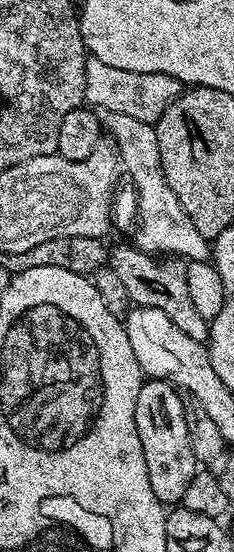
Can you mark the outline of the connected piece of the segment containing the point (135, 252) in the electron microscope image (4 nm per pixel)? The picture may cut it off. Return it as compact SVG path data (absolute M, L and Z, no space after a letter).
M128 243L110 250L109 267L117 271L121 284L124 285L125 291L131 296L135 305L155 307L157 311L165 311L165 315L169 315L169 319L173 319L173 323L177 323L177 327L181 327L181 331L185 331L191 339L206 342L209 321L206 316L203 318L199 314L199 309L195 306L195 297L191 294L190 283L187 282L189 265L186 260L174 255L167 255L160 259Z

